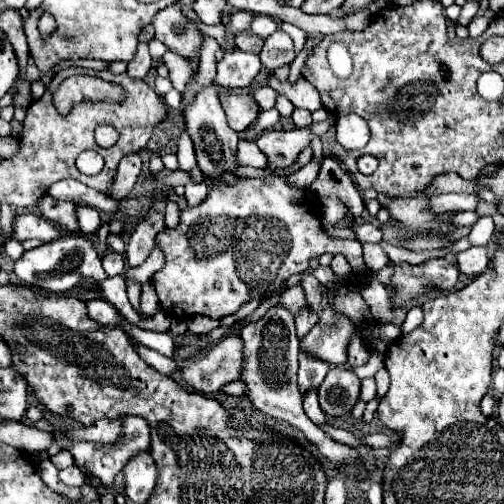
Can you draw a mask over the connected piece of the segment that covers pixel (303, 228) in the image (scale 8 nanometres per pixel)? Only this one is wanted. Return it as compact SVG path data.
M245 176L231 186L213 186L199 206L187 206L181 210L181 222L177 228L159 232L155 242L165 254L165 266L153 274L151 284L157 290L161 308L173 318L187 318L193 314L223 318L235 314L243 302L271 294L275 288L285 284L289 276L305 272L313 256L325 252L345 254L353 270L364 265L361 244L357 240L329 238L321 226L321 218L311 208L307 190L291 186L285 176Z

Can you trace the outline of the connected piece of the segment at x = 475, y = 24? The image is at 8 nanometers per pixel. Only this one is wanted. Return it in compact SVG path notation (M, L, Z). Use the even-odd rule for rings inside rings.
M487 10L485 12L485 16L477 16L469 26L467 26L467 30L469 30L469 38L477 38L487 26L489 26L489 18L493 16L493 12L491 10Z

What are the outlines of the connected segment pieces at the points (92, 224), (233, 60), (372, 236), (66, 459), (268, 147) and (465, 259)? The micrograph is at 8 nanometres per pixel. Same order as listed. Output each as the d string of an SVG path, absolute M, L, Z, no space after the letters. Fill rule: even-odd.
M77 206L75 218L77 218L77 224L79 224L79 228L81 228L83 234L93 234L101 226L99 210L95 210L91 206Z
M225 52L225 56L217 62L217 78L215 82L225 88L249 88L255 76L261 72L261 60L251 52Z
M361 224L355 226L355 234L361 242L381 242L381 228L375 224Z
M61 450L59 454L51 456L51 462L53 462L59 470L63 470L63 468L67 468L67 466L73 466L73 456L71 456L69 450Z
M331 116L329 120L325 122L319 122L319 124L313 124L311 128L305 128L305 130L299 130L299 128L293 128L293 130L269 130L269 132L263 132L259 136L259 150L267 156L267 170L275 172L275 170L281 170L285 166L291 166L299 152L309 146L311 142L311 136L313 134L325 134L329 128L331 128L331 122L335 120L335 116Z
M469 248L457 254L459 272L467 276L479 276L487 268L487 248Z

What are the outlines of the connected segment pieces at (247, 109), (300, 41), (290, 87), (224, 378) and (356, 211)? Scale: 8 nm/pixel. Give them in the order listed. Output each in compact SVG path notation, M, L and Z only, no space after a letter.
M221 94L221 104L235 132L247 130L259 116L259 106L249 94Z
M283 24L281 26L291 38L293 38L293 42L295 42L295 46L297 46L297 52L301 50L301 46L305 44L307 36L303 30L299 30L299 28L295 28L295 26L291 26L291 24Z
M265 72L265 74L267 74L267 84L273 90L277 90L279 94L287 96L295 104L295 108L307 108L309 112L315 112L315 110L323 108L317 88L311 82L307 82L305 78L299 78L295 84L291 84L291 82L277 80L273 72Z
M227 336L217 342L201 360L181 360L181 378L201 394L213 394L233 382L241 372L243 346L241 338Z
M324 157L319 174L315 178L311 190L317 196L337 194L345 202L347 210L353 212L355 218L365 210L363 196L361 196L359 188L355 188L351 176L345 172L345 168L335 158Z

